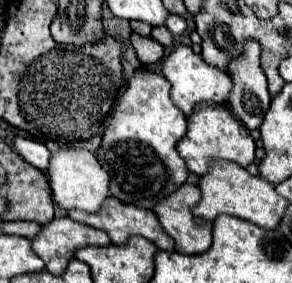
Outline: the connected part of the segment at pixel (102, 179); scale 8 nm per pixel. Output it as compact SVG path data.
M59 149L51 155L49 161L49 185L53 189L53 199L63 209L81 209L87 213L95 213L105 197L109 195L109 177L105 169L99 165L95 155L87 149Z

